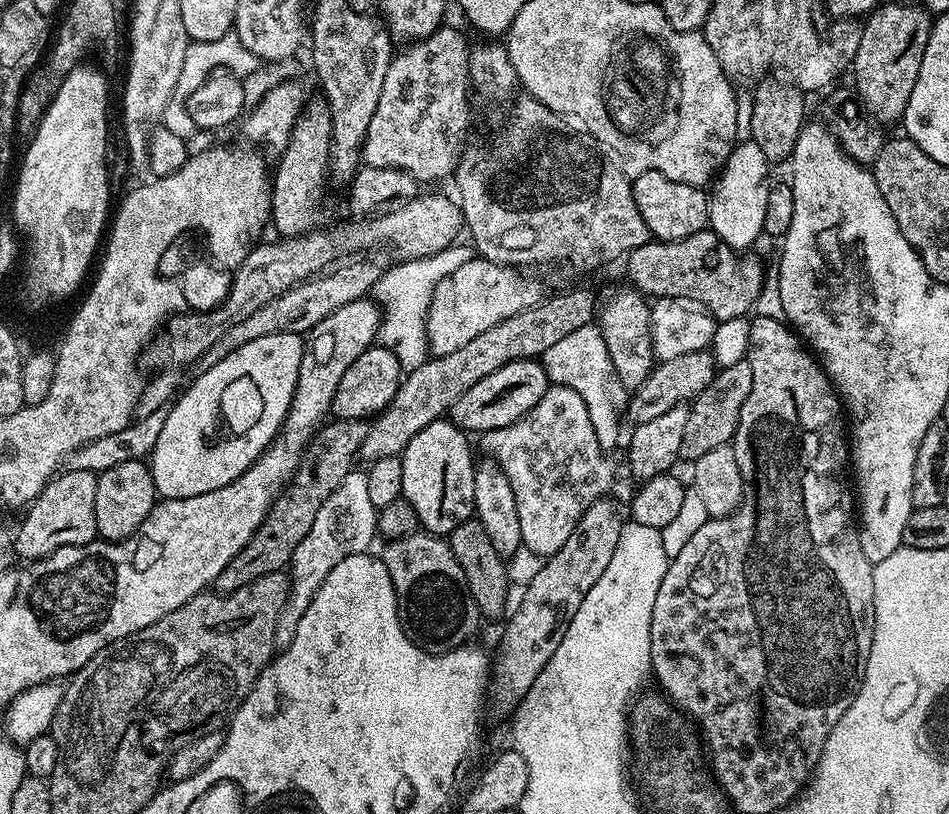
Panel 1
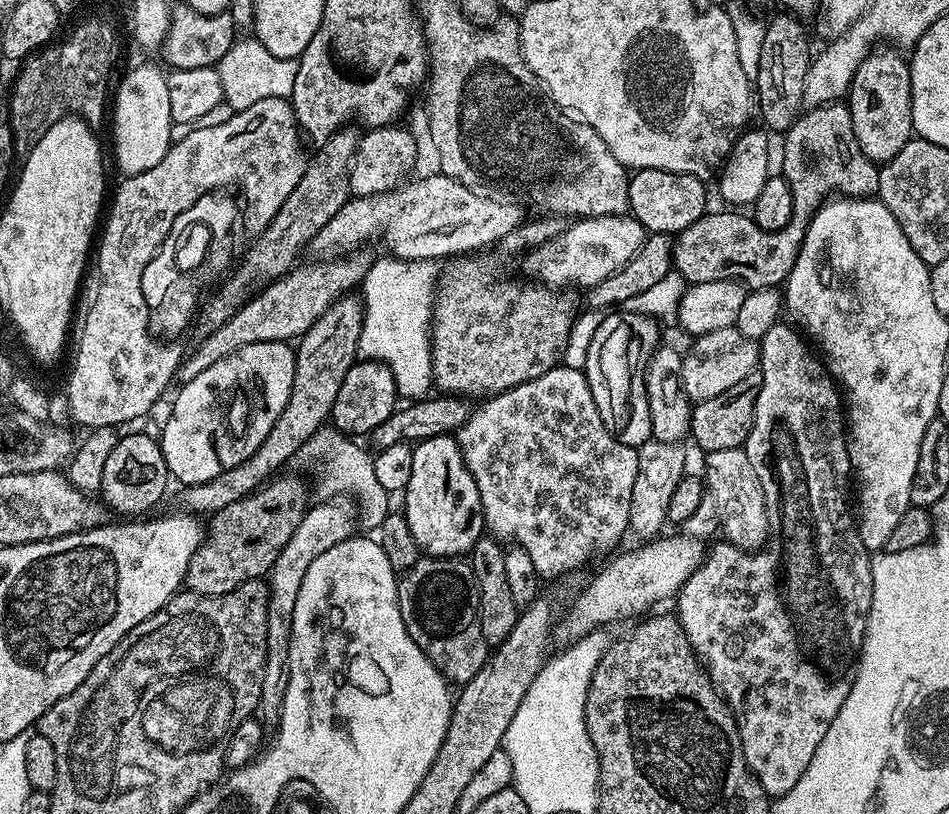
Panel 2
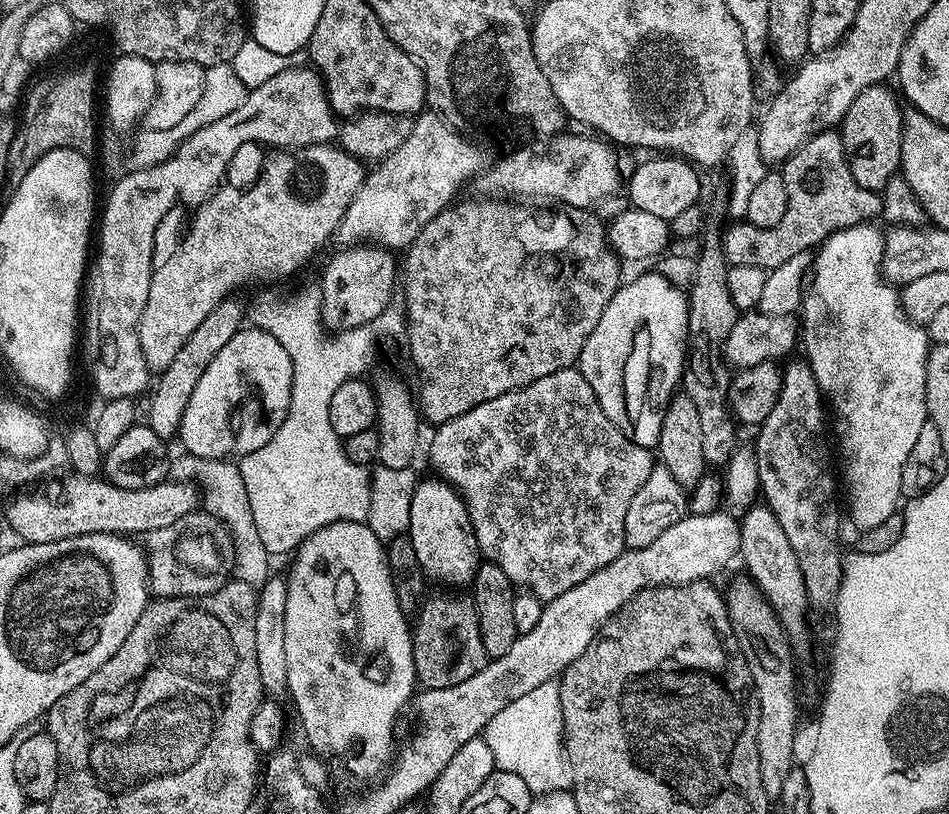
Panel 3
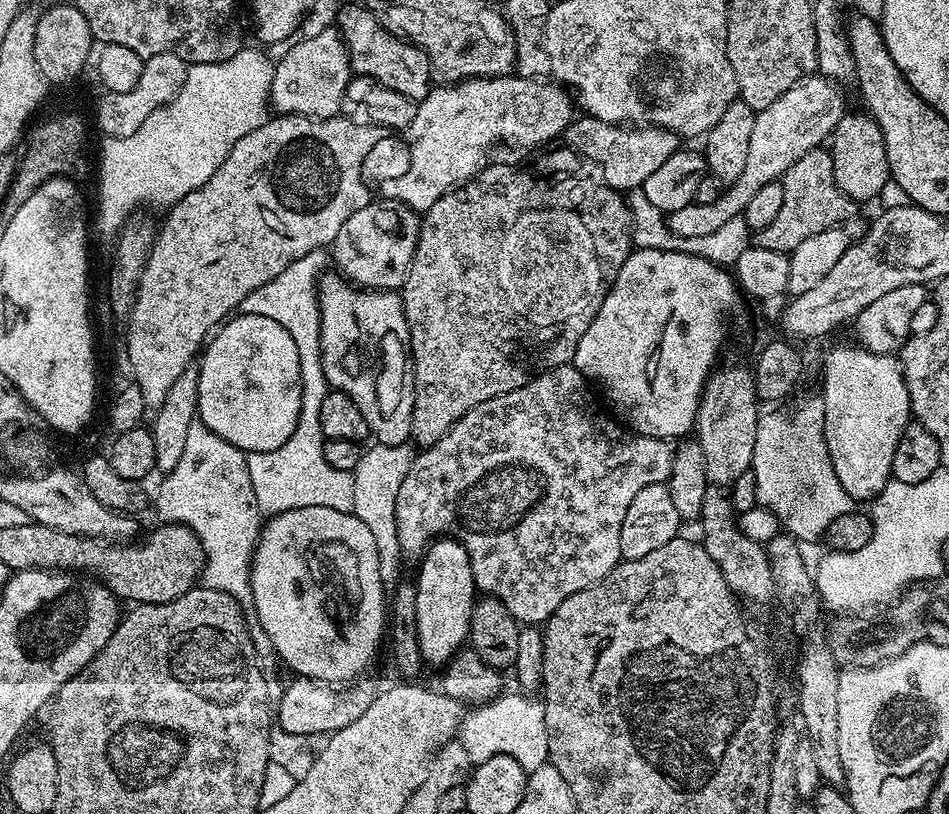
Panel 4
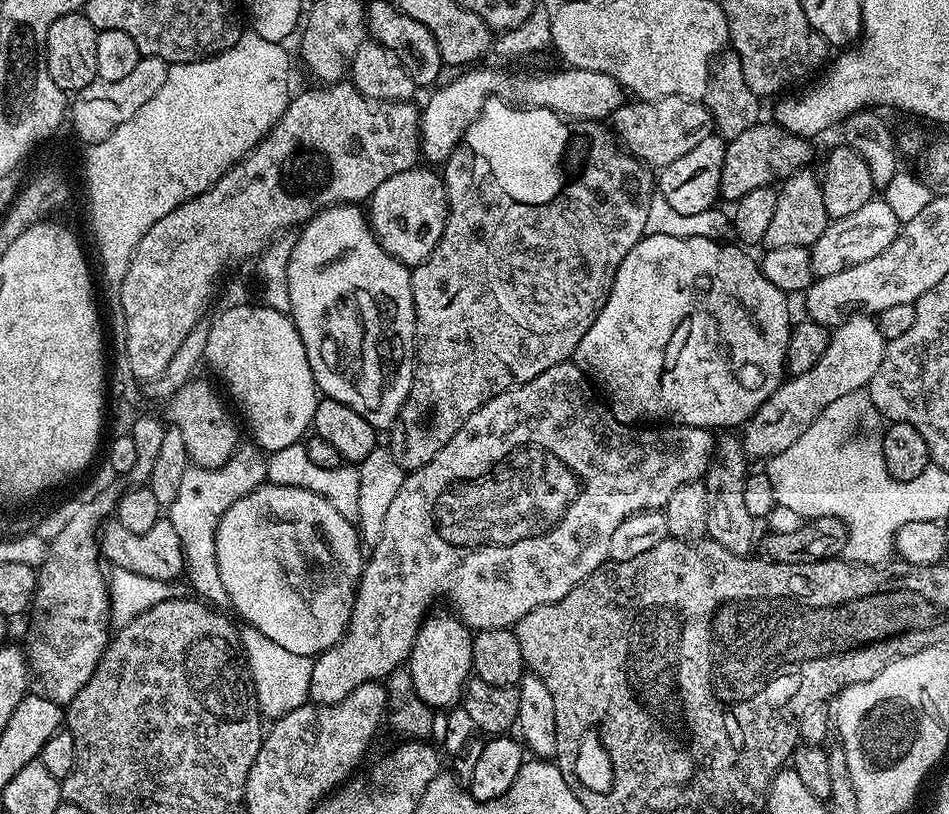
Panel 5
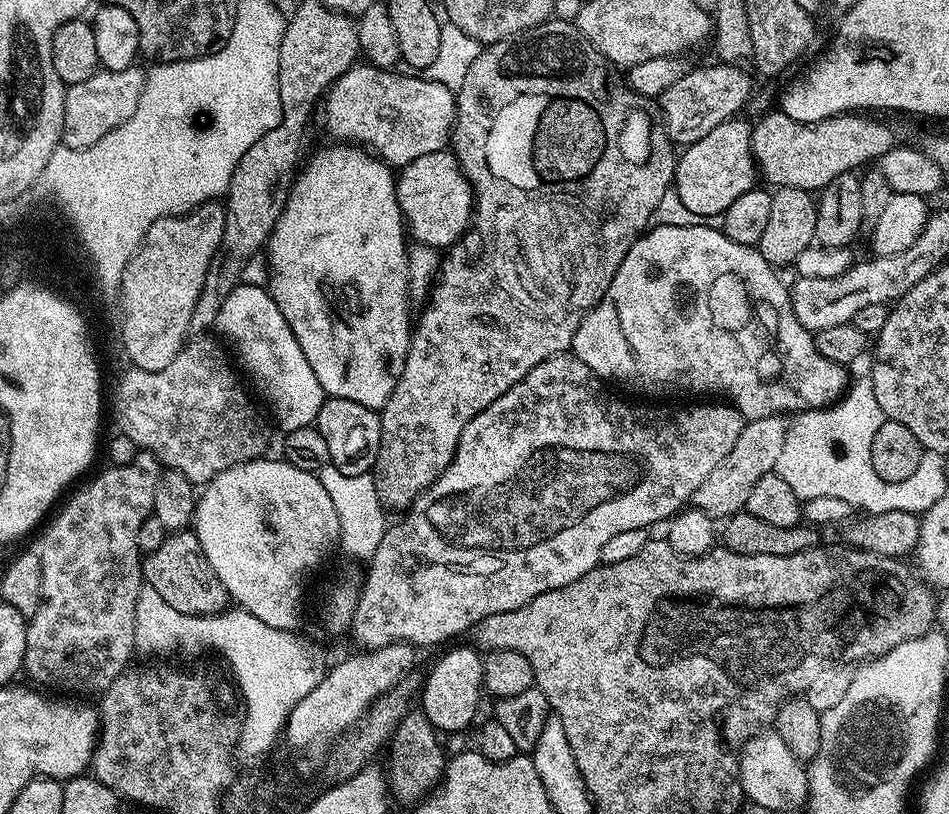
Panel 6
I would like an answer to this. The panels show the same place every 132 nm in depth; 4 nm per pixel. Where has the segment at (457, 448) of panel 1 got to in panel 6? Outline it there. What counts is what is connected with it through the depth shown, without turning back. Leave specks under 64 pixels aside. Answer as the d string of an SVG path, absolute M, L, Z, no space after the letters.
M475 647L452 648L444 652L436 660L436 665L425 675L422 680L422 697L424 704L422 711L426 718L436 728L437 733L460 732L472 724L476 716L476 707L480 704L484 679L482 678L482 666L484 665L481 653Z

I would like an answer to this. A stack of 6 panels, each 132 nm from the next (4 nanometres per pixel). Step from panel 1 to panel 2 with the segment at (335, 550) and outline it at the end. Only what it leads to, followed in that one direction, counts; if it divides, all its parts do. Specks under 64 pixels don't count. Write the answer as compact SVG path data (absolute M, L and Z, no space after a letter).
M333 496L313 503L308 512L298 522L298 530L290 534L290 542L282 546L282 554L278 554L278 562L274 562L266 579L268 582L268 609L266 610L266 666L262 674L262 698L259 711L264 712L265 721L277 719L280 707L286 694L288 681L288 651L294 626L294 602L298 602L298 590L302 590L302 578L306 578L306 570L310 570L310 562L318 558L330 546L338 546L338 542L349 540L358 528L358 513L343 496Z

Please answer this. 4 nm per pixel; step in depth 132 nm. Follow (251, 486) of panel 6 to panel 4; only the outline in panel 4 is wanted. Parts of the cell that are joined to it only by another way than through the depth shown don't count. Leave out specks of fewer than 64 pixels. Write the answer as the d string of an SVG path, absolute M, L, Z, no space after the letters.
M302 506L271 517L261 527L259 540L252 554L251 579L252 601L257 608L262 627L267 634L270 634L270 639L274 642L274 650L277 651L283 666L285 664L286 667L293 668L297 677L306 680L320 680L324 684L333 686L344 686L360 678L355 678L355 676L362 675L371 666L372 659L376 656L376 647L379 646L380 640L382 644L386 636L386 585L379 573L378 551L374 546L374 536L370 534L369 527L352 512L330 510L330 506Z

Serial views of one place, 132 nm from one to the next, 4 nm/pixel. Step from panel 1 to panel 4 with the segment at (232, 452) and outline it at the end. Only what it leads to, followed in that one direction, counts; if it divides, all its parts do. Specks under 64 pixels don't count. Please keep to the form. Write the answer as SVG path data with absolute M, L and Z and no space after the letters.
M233 315L207 341L198 367L198 418L218 437L249 453L278 450L294 434L302 410L302 366L294 338L274 318Z

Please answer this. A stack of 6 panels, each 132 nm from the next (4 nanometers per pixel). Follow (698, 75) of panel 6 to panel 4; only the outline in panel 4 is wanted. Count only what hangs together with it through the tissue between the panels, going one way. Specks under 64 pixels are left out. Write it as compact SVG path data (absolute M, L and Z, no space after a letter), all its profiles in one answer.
M587 114L573 119L562 137L576 152L581 152L588 160L593 160L600 167L603 183L617 190L639 188L681 147L681 137L669 128L650 128L647 126L625 126L607 124Z

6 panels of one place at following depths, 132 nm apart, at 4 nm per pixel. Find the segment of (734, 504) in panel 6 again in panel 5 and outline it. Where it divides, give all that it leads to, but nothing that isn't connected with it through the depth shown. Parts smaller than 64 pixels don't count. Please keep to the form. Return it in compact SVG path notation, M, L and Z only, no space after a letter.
M857 314L851 316L845 324L840 324L829 335L826 354L818 358L810 370L785 379L766 402L743 425L742 443L748 458L777 456L786 446L794 446L798 438L808 429L810 422L830 406L830 402L838 402L842 394L850 394L867 389L870 378L882 366L884 345L886 341L879 323L871 315Z

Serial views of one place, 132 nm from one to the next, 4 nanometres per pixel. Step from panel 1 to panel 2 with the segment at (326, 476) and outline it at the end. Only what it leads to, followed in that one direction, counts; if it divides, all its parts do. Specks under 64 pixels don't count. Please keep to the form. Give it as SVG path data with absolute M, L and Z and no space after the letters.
M282 475L270 479L252 495L238 502L230 502L230 506L222 506L222 510L211 513L209 520L212 521L207 521L204 541L198 546L194 558L190 558L190 566L184 575L187 591L197 592L203 596L221 596L230 594L230 590L242 586L242 582L267 577L274 562L278 562L278 554L282 554L282 546L290 542L290 534L298 530L298 522L302 522L310 507L307 486L296 476Z

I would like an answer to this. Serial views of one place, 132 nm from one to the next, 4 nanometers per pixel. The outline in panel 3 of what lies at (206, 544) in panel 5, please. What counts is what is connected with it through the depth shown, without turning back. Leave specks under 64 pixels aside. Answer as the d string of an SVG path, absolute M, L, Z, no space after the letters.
M187 454L180 455L171 461L170 474L173 479L185 482L195 482L202 493L202 506L212 516L219 518L232 534L232 544L235 546L233 560L233 575L252 588L259 589L271 575L270 563L272 558L262 544L258 528L251 513L250 500L247 497L246 486L243 485L240 467L230 460L198 459Z

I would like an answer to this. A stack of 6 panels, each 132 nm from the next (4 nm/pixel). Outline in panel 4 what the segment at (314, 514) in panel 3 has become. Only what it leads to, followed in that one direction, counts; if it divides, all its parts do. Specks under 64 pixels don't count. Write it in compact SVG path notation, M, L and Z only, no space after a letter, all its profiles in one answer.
M319 248L286 266L278 278L270 278L258 290L242 298L239 315L258 314L262 318L274 318L294 338L298 346L302 366L302 410L298 426L278 450L247 453L250 481L261 513L265 517L277 516L280 512L294 510L302 506L330 506L330 510L352 512L354 506L354 476L351 472L334 470L322 454L325 438L318 414L322 411L322 398L330 390L328 379L322 366L320 353L320 303L316 297L316 286L325 275L325 249Z

